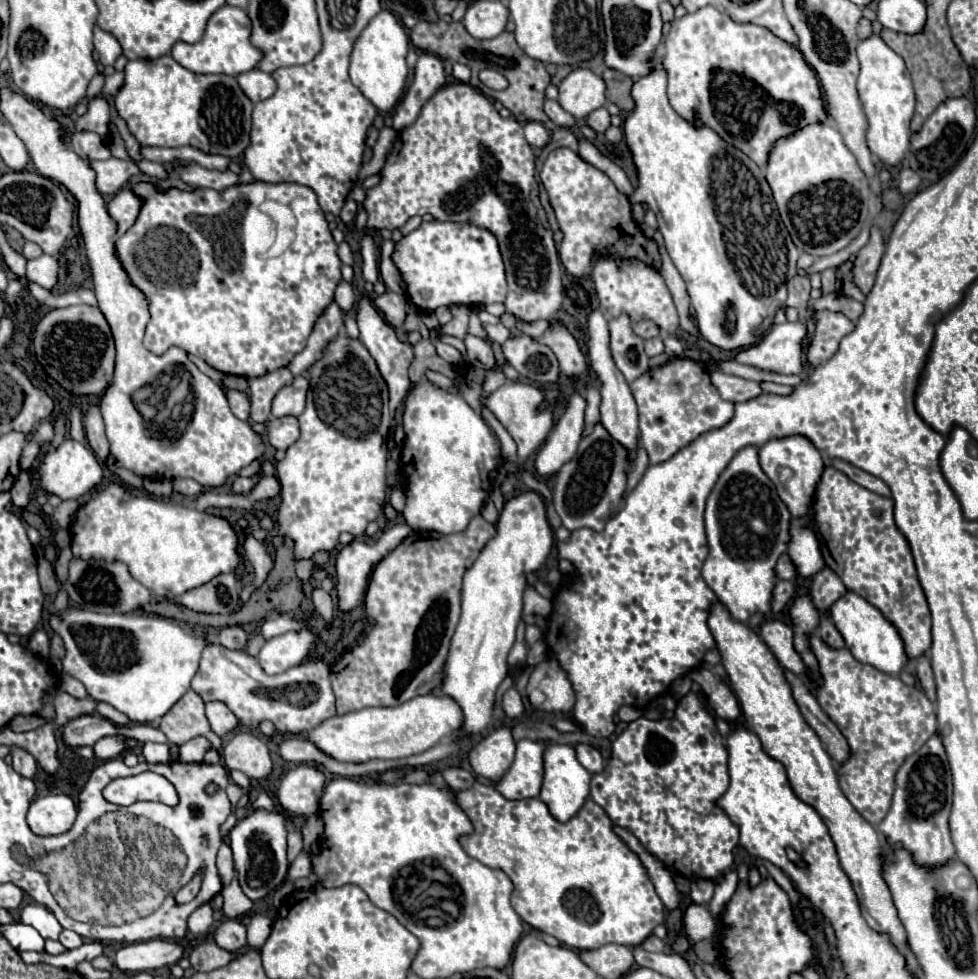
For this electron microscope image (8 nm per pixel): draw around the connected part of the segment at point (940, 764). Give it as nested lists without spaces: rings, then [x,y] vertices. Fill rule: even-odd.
[[[934,735],[920,747],[920,751],[912,753],[896,771],[896,789],[892,797],[892,807],[884,821],[878,825],[878,833],[888,841],[900,841],[920,865],[936,867],[944,865],[954,857],[954,845],[948,829],[948,815],[952,807],[952,777],[948,759],[944,753],[944,745],[940,737]]]

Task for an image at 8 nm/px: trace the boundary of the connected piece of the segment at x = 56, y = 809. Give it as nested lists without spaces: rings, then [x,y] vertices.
[[[54,793],[32,801],[28,809],[28,825],[36,835],[50,837],[66,833],[76,819],[76,805],[64,793]]]

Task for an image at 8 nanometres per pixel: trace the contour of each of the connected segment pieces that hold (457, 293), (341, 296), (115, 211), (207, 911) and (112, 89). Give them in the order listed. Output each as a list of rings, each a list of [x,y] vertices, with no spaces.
[[[422,221],[418,229],[396,243],[392,261],[398,267],[406,283],[406,295],[416,305],[418,313],[434,313],[438,307],[452,305],[484,307],[506,299],[508,285],[496,235],[474,223]]]
[[[342,281],[340,285],[338,285],[338,289],[336,289],[336,299],[334,299],[336,303],[338,303],[338,307],[344,311],[344,313],[348,313],[352,307],[354,307],[354,293],[352,293],[352,287],[346,283],[346,281]]]
[[[126,185],[122,187],[110,201],[108,201],[108,215],[112,215],[112,219],[116,219],[118,225],[118,235],[124,235],[132,223],[138,217],[142,201],[132,193],[132,189]]]
[[[210,903],[200,905],[190,917],[188,917],[188,931],[192,935],[204,935],[212,929],[214,925],[214,917],[212,917],[212,907]]]
[[[112,73],[110,77],[106,77],[102,93],[110,93],[110,97],[114,97],[122,87],[122,83],[124,83],[124,73]]]

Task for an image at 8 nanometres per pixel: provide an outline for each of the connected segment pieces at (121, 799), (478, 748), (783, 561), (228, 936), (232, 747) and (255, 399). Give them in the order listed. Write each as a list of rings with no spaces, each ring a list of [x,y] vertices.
[[[146,771],[134,777],[114,779],[110,785],[104,787],[104,799],[122,807],[136,801],[160,801],[164,805],[176,805],[178,793],[168,779]]]
[[[508,727],[490,729],[468,753],[472,769],[488,781],[498,783],[514,759],[514,737]]]
[[[780,555],[778,563],[776,563],[776,577],[778,579],[794,579],[796,575],[796,569],[794,569],[794,563],[790,561],[788,555]]]
[[[236,919],[222,921],[218,931],[214,933],[214,941],[218,947],[226,951],[244,951],[246,949],[246,927]]]
[[[238,731],[224,747],[222,759],[228,769],[238,769],[250,779],[266,779],[272,771],[270,751],[256,733]]]
[[[278,369],[272,371],[264,377],[254,377],[248,379],[250,383],[250,403],[252,403],[252,415],[250,419],[254,423],[266,423],[270,419],[270,403],[274,399],[274,395],[286,387],[288,383],[292,383],[294,375],[288,369]]]

